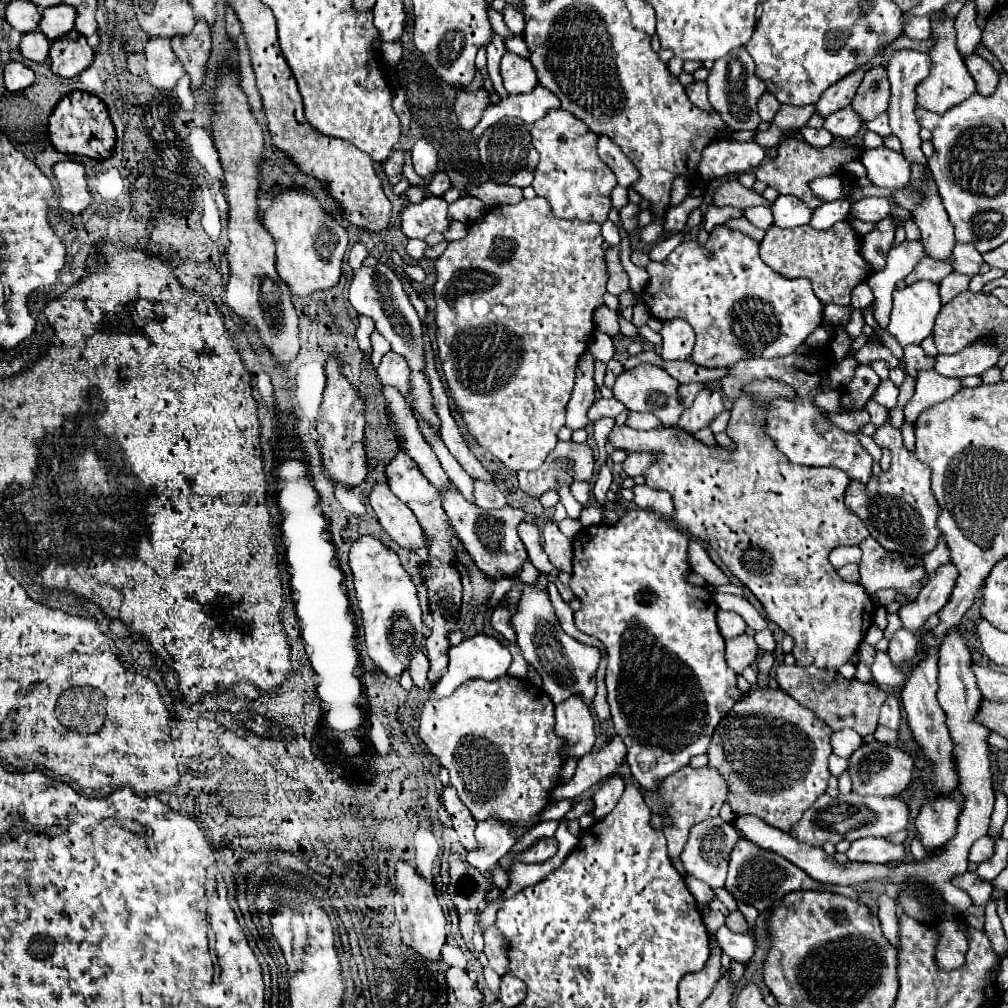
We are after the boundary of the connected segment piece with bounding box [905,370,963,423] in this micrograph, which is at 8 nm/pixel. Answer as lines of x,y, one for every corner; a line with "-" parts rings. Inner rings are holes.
920,371
916,379
916,388
913,397
905,406
905,421
915,423
919,413
925,409
951,398
963,385
957,378
944,377
935,371

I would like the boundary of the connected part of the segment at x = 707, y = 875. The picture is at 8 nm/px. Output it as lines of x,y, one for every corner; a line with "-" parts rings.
721,817
693,825
689,831
689,839
681,851
681,861
687,875
705,881
711,889
723,887
723,881
727,877
727,853
731,853
731,845
735,845
737,837
737,831
731,825
723,823

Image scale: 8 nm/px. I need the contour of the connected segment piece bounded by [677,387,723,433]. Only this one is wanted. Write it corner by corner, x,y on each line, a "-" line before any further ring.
703,389
693,405
683,411
677,427
689,433
697,433
699,429
707,427
719,413
723,411
723,397
715,389

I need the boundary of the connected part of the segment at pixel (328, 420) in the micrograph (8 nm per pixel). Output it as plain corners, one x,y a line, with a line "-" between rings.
329,357
327,365
327,389
323,393
323,403
317,417
317,433
321,445
323,469
329,473
333,483
339,483
345,489
353,489
367,477
367,457
363,449
363,427
365,427
365,403
355,393
353,385
341,373
339,363

